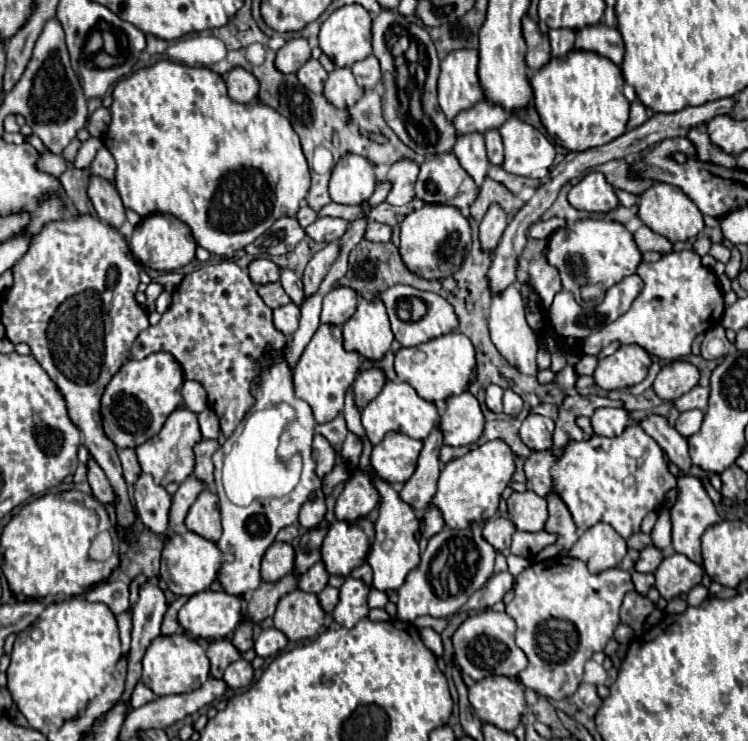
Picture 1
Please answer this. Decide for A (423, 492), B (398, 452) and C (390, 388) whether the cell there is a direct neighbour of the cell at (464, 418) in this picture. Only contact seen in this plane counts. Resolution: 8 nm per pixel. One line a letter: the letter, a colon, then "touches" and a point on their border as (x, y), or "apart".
A: touches (441, 435)
B: apart
C: touches (438, 419)

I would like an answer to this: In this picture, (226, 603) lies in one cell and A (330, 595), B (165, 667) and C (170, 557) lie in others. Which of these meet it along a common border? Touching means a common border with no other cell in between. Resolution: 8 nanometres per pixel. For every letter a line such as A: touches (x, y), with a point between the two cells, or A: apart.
A: apart
B: touches (188, 635)
C: touches (199, 592)

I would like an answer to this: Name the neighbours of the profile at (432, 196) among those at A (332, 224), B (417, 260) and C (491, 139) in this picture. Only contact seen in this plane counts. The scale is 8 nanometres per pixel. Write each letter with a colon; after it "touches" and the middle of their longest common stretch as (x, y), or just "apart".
A: apart
B: touches (444, 204)
C: apart

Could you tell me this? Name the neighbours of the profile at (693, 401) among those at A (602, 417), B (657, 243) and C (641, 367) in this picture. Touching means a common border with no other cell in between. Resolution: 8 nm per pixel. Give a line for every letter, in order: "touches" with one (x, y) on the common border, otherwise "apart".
A: apart
B: apart
C: apart

